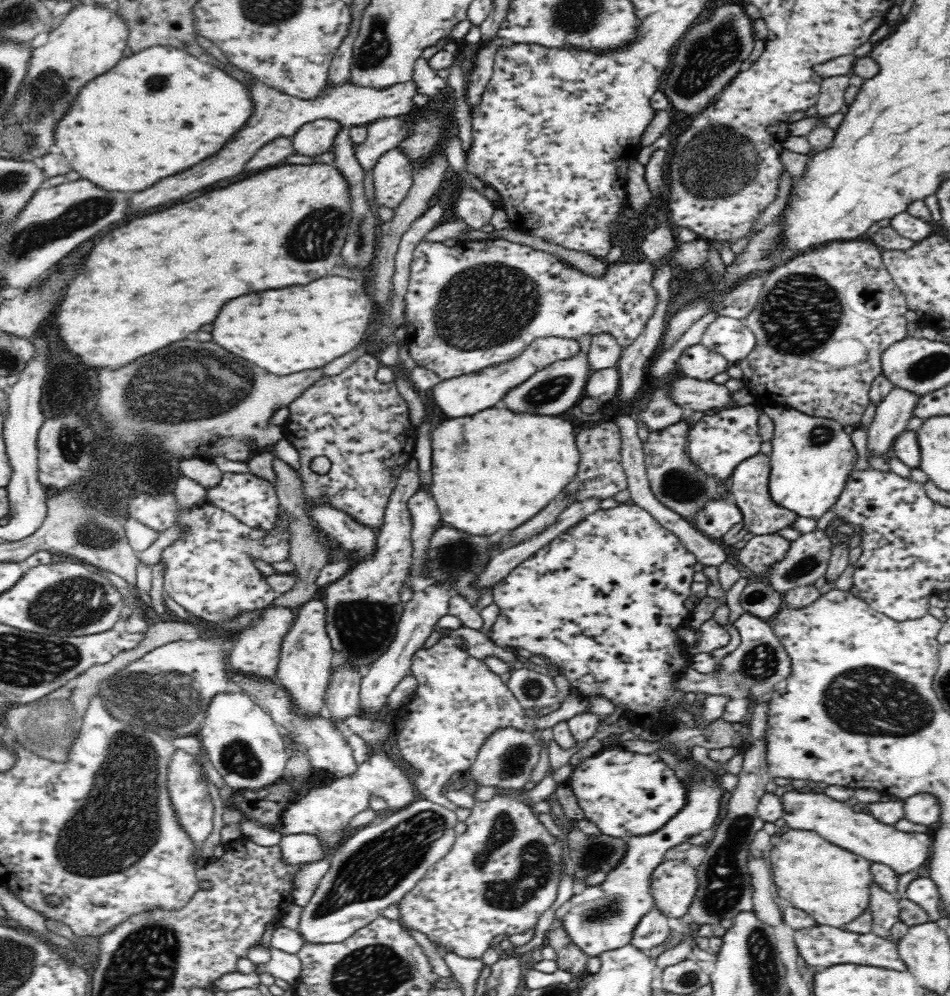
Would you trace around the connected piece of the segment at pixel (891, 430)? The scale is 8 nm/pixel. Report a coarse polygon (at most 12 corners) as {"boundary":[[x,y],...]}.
{"boundary":[[898,387],[876,408],[868,453],[889,457],[921,396]]}

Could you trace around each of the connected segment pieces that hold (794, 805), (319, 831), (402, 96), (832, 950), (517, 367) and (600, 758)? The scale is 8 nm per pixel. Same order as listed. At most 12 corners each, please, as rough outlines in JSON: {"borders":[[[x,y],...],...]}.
{"borders":[[[824,792],[779,799],[791,829],[901,876],[929,857],[928,833],[898,831]],[[372,751],[356,774],[314,786],[283,810],[303,832],[330,854],[370,794],[393,812],[419,798],[410,777]],[[352,79],[312,98],[259,81],[248,122],[212,156],[132,194],[144,212],[236,176],[307,122],[367,126],[416,106],[412,81]],[[820,925],[796,931],[809,966],[852,963],[908,973],[897,944]],[[538,338],[512,362],[436,384],[446,419],[492,409],[534,371],[578,356],[576,340]],[[603,748],[567,780],[583,818],[629,839],[664,828],[688,785],[657,753]]]}

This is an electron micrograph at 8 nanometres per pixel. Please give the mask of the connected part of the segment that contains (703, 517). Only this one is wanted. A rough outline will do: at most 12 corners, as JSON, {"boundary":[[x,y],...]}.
{"boundary":[[730,499],[708,502],[692,524],[726,538],[743,514]]}

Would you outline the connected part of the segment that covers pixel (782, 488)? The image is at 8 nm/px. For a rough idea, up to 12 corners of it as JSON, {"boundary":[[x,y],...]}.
{"boundary":[[767,403],[770,498],[818,521],[857,463],[838,422]]}

